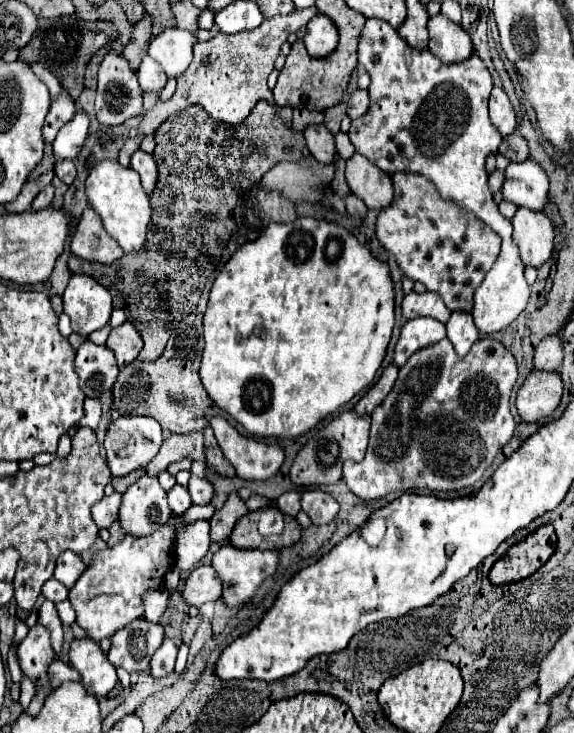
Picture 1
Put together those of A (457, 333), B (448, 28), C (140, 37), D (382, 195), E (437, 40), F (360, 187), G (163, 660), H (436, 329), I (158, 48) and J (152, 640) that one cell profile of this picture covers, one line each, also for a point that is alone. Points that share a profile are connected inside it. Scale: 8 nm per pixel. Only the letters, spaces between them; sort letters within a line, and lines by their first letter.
A
B E
C
D F
G
H
I
J

